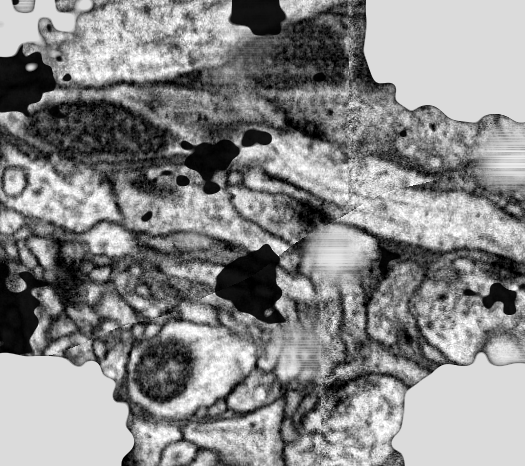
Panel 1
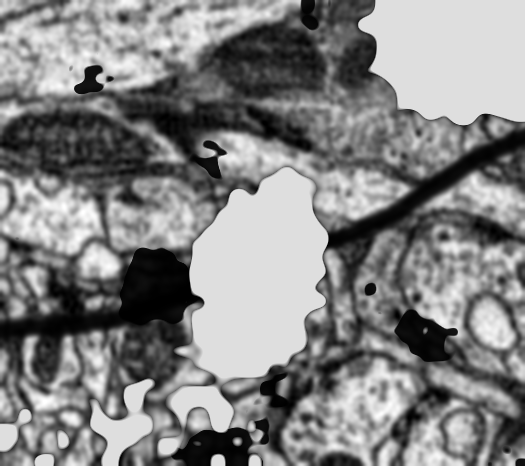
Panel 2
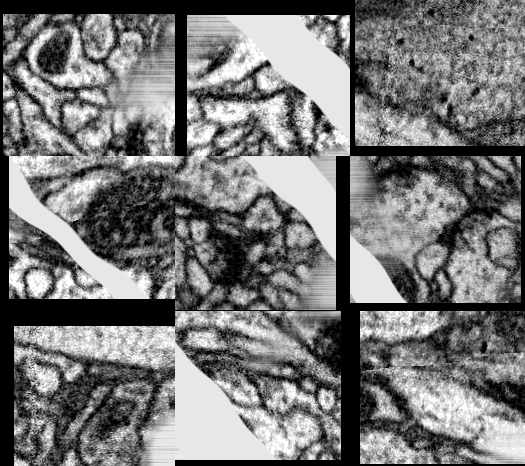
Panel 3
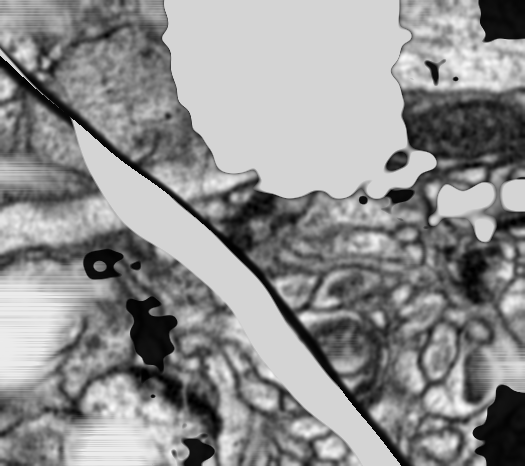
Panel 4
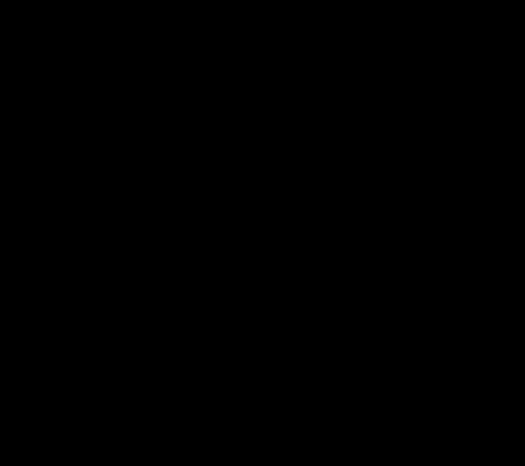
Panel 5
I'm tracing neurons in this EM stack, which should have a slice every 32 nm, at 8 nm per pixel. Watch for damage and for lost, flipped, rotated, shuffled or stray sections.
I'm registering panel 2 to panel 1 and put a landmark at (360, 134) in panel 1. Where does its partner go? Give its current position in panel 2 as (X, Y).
(344, 142)

